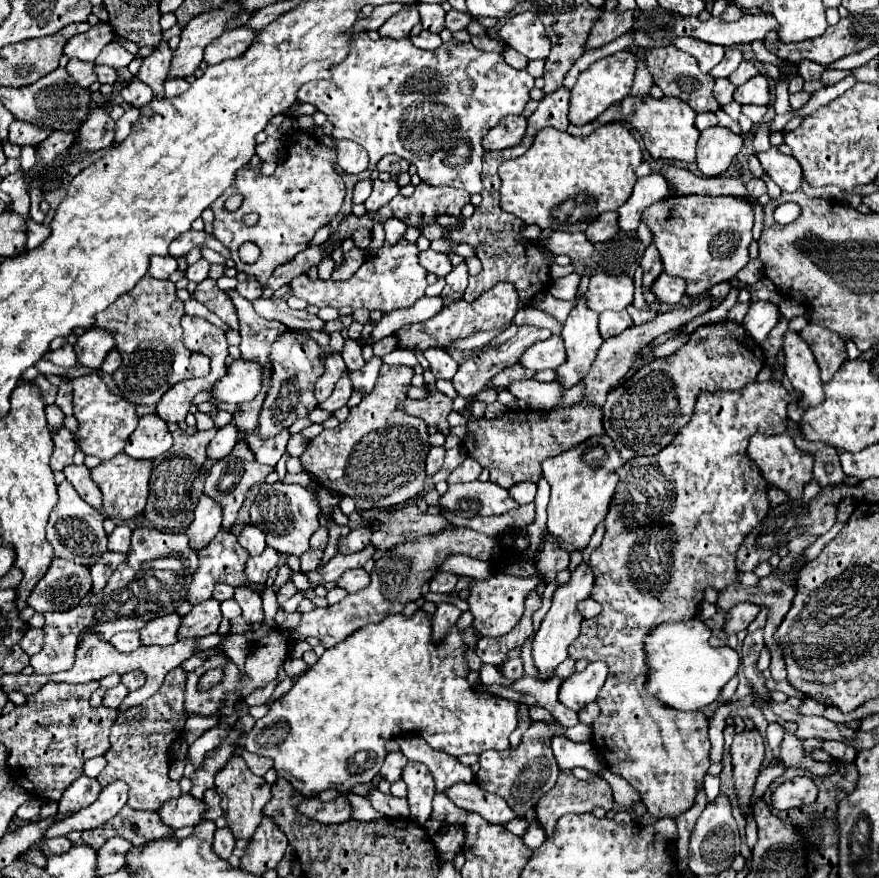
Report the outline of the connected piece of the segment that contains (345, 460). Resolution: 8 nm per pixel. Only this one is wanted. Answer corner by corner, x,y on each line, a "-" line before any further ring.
384,364
374,390
364,394
362,402
350,410
350,416
338,428
324,430
300,456
304,470
314,474
320,486
354,498
358,510
390,508
422,492
424,464
430,450
428,428
420,418
398,410
412,376
410,366

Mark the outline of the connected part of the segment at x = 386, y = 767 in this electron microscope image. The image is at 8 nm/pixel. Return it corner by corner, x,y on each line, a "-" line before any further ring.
388,752
386,754
386,760
382,764
382,772
380,776
386,778
388,782
396,782
400,780
400,774
402,774
402,768
406,766
406,756
402,752

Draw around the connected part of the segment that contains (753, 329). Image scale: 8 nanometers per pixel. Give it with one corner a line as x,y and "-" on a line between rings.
752,302
748,314
742,320
742,326
754,338
754,342
762,344
768,338
770,330
778,324
778,318
778,306
774,306
772,302

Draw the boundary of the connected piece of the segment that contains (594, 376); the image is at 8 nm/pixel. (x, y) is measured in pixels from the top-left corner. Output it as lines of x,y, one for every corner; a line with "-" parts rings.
708,296
708,298
702,298
702,300
696,300
696,302
692,304
692,308
660,314
660,316
656,316
654,320
650,320
650,322
646,322
646,324
630,326
630,330
624,330
622,334
604,340
604,344
602,344
602,348
598,350
598,356
596,356
596,360
594,360
594,364
592,364
592,368
590,368
590,372
588,372
586,378
582,380
582,382
584,382
584,398
582,398
582,400
588,402
588,404
592,404
592,406
602,408
604,402
606,402
606,394
628,374
628,370
632,368
630,364
634,362
634,354
636,354
642,346
646,346
648,342
652,342
656,336
662,336
662,334
666,334
668,330
678,328
680,324
686,324
686,322
694,320
696,316
704,314
706,310
710,310
710,302
712,302
710,296

